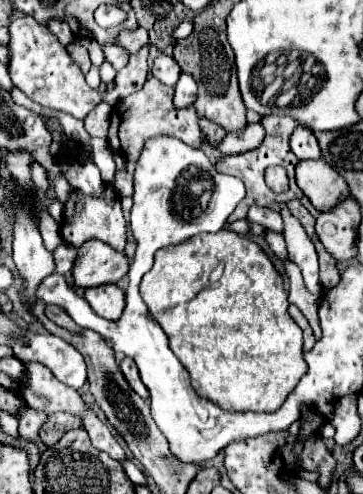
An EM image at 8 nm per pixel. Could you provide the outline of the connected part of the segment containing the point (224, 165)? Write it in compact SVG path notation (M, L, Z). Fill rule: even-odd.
M265 115L261 117L261 125L265 127L265 139L263 143L253 149L253 151L245 151L245 153L239 153L239 155L223 155L217 163L215 163L215 169L221 171L221 173L227 173L227 175L233 175L237 179L241 179L245 183L245 189L247 189L247 195L245 195L245 201L241 201L237 205L237 209L231 213L231 217L227 219L225 227L237 219L243 219L247 217L247 211L251 205L257 205L257 207L269 207L269 205L279 205L279 203L287 203L291 199L301 199L303 193L301 189L295 185L295 165L297 165L297 157L293 157L293 151L289 149L289 133L299 125L295 123L291 117L277 117L277 115ZM269 165L281 165L285 167L287 171L287 177L289 177L289 185L291 185L291 191L289 193L281 193L281 195L275 195L263 181L263 171L269 167Z

